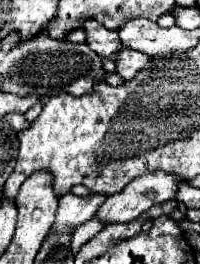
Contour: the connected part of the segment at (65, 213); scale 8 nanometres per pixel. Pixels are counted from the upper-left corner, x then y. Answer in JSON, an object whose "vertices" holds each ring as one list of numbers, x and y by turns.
{"vertices":[[72,192,64,194,60,198,60,204,58,204,58,212,56,212,56,222,52,226,52,230,68,230,70,226,76,228,80,226,82,222,90,220,94,214,96,214,96,208,100,208,100,204,104,204,104,200,108,198,108,194,92,194,82,198,82,196,76,196]]}

